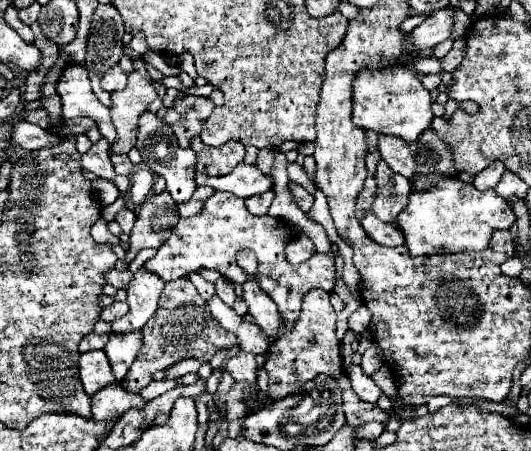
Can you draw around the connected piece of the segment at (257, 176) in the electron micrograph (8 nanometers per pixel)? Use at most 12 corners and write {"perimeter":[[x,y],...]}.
{"perimeter":[[241,162],[227,176],[197,174],[197,186],[239,198],[269,192],[271,176]]}

